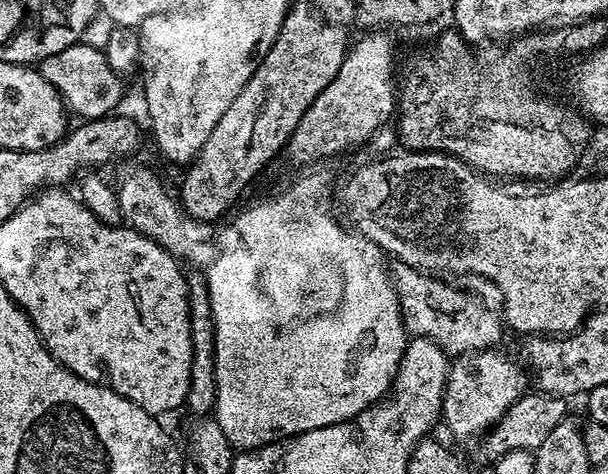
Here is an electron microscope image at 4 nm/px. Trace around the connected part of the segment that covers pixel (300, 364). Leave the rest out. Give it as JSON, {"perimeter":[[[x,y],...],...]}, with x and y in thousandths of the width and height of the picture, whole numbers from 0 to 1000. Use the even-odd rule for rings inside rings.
{"perimeter":[[[382,525],[382,534],[357,532],[355,544],[339,561],[339,591],[355,717],[352,878],[383,949],[429,947],[446,930],[579,888],[643,823],[664,734],[674,722],[651,618],[638,618],[638,686],[605,686],[605,652],[599,660],[592,652],[572,660],[572,643],[566,643],[566,686],[515,686],[510,673],[500,673],[500,694],[487,694],[480,711],[454,711],[447,686],[441,686],[434,643],[421,627],[421,601],[414,601],[414,551],[395,525]]]}

